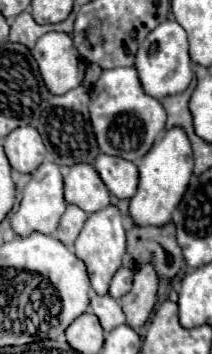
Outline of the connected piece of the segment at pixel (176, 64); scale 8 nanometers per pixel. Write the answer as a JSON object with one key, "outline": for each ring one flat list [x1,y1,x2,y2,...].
{"outline":[[167,20,163,24,159,24,139,44,139,50,135,56,135,70,139,72,139,80,141,80,141,86,145,88,145,92,157,100,183,92,189,86,189,82,193,80,185,30,175,20]]}

